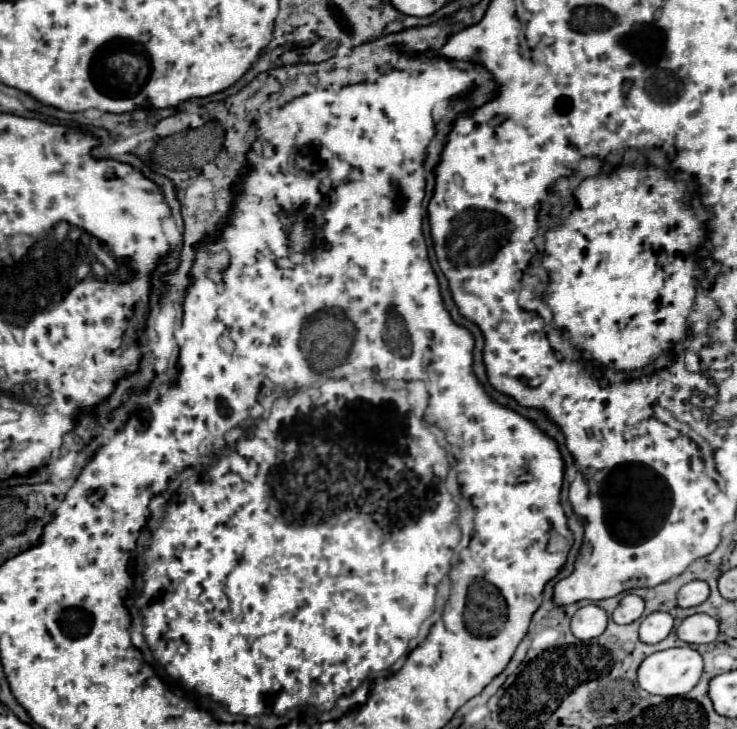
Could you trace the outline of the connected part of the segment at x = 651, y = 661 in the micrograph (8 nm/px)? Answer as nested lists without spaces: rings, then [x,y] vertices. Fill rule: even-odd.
[[[689,646],[655,652],[639,666],[639,686],[649,694],[687,694],[703,674],[701,654]]]

